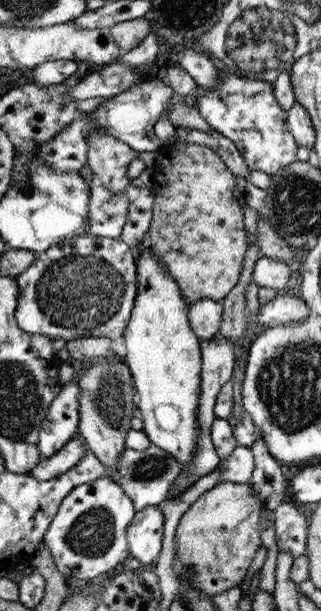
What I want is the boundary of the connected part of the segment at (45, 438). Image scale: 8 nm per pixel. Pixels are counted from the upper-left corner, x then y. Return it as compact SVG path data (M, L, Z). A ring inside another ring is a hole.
M72 382L66 383L58 398L51 403L49 414L42 423L39 439L41 459L58 453L78 434L79 393L79 386Z

